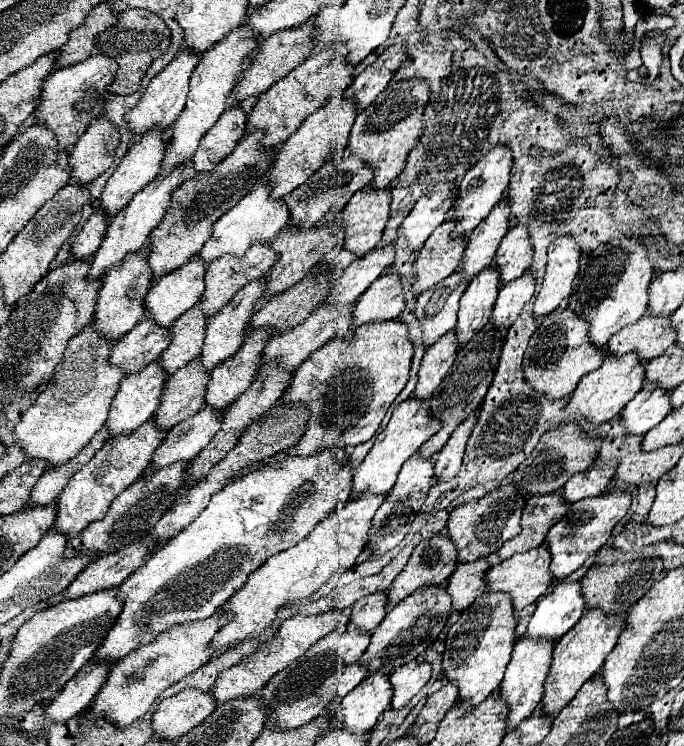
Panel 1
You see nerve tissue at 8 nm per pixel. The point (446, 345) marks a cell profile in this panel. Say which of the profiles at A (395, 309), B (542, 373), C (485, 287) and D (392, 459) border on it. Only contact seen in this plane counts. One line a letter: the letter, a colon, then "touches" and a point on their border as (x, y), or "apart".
A: apart
B: apart
C: touches (457, 337)
D: touches (420, 399)

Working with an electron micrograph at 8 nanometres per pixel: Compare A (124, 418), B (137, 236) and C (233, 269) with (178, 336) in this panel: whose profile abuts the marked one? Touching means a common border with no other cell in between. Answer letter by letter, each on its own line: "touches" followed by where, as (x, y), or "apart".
A: touches (162, 369)
B: apart
C: touches (204, 310)

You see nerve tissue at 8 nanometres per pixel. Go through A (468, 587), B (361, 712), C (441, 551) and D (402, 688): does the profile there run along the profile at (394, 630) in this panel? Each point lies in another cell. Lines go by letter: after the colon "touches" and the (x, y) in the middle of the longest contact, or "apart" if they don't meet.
A: touches (450, 596)
B: touches (380, 670)
C: touches (416, 590)
D: touches (402, 664)

